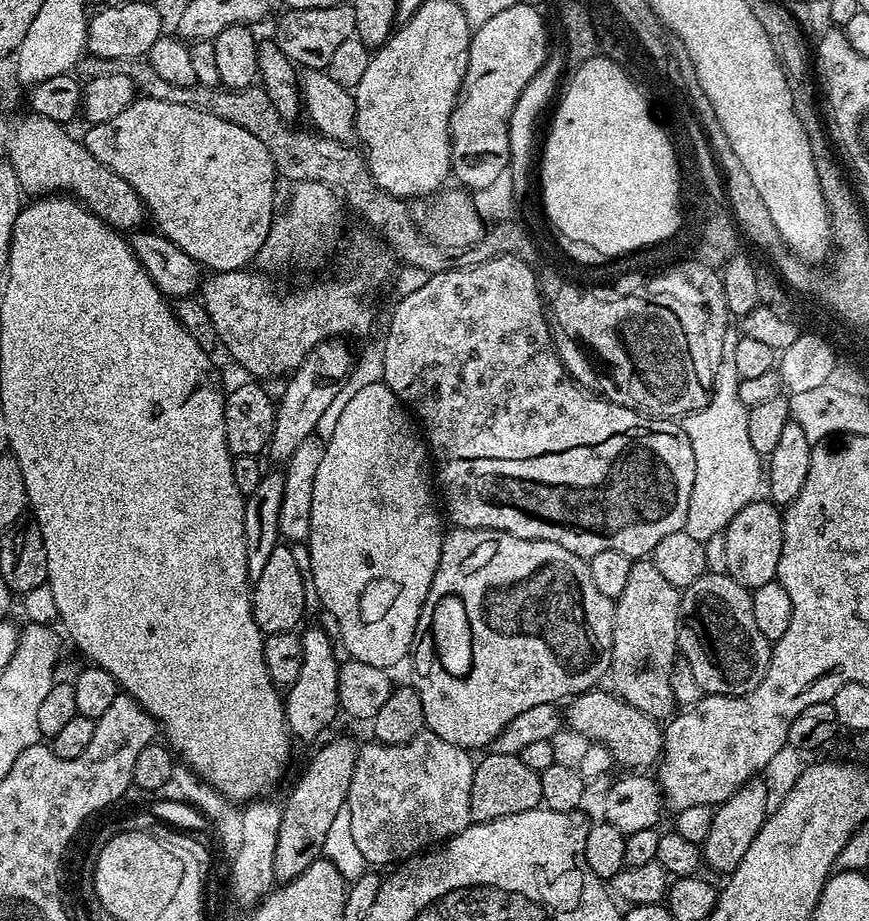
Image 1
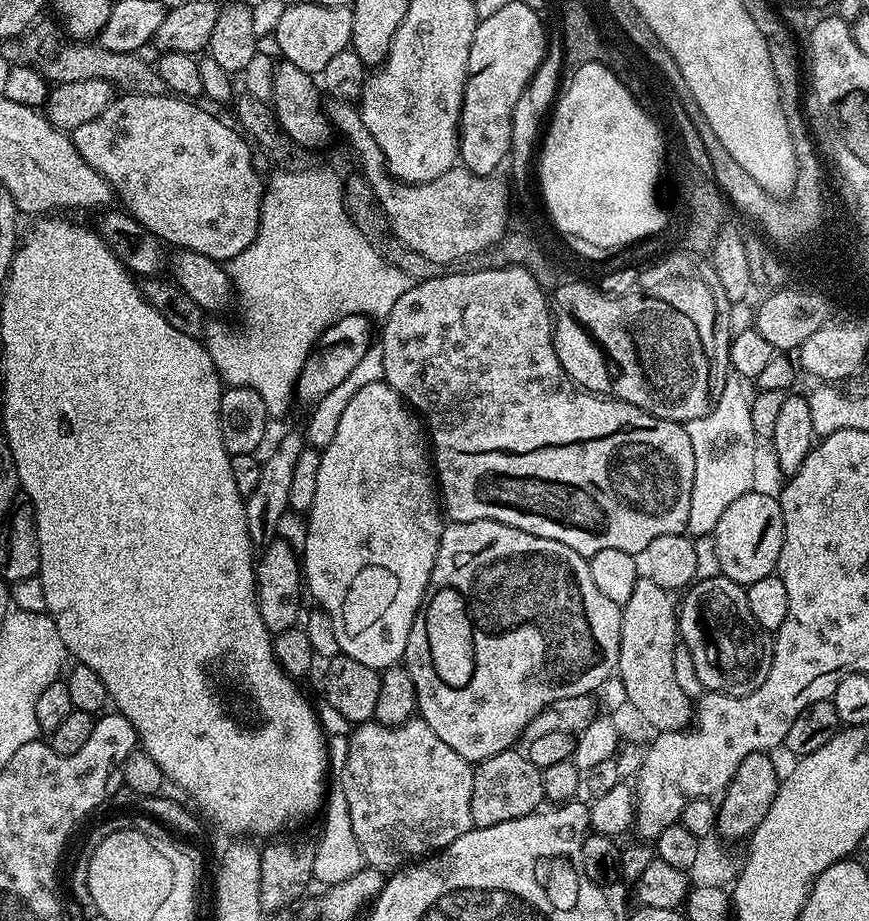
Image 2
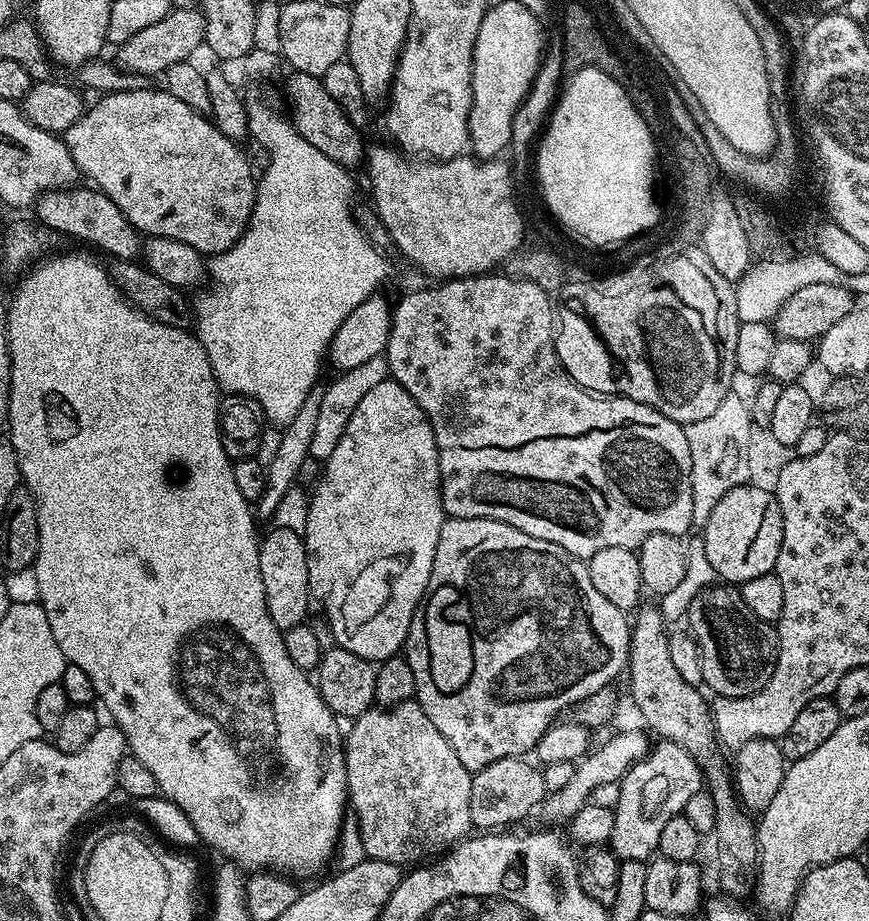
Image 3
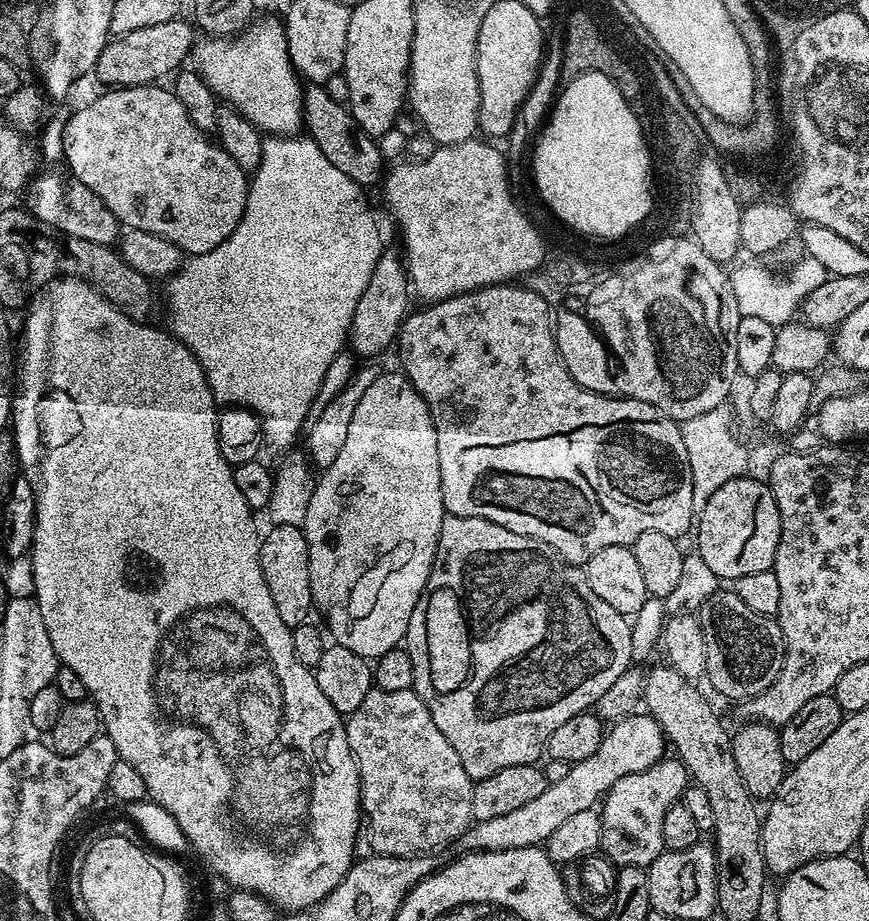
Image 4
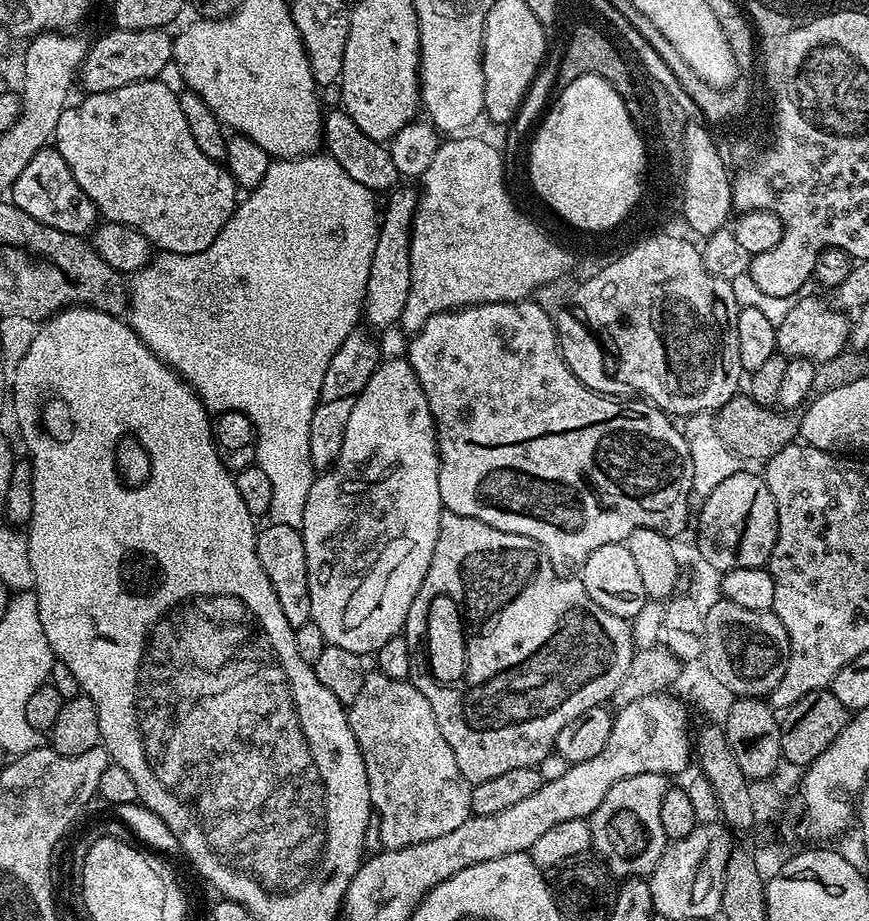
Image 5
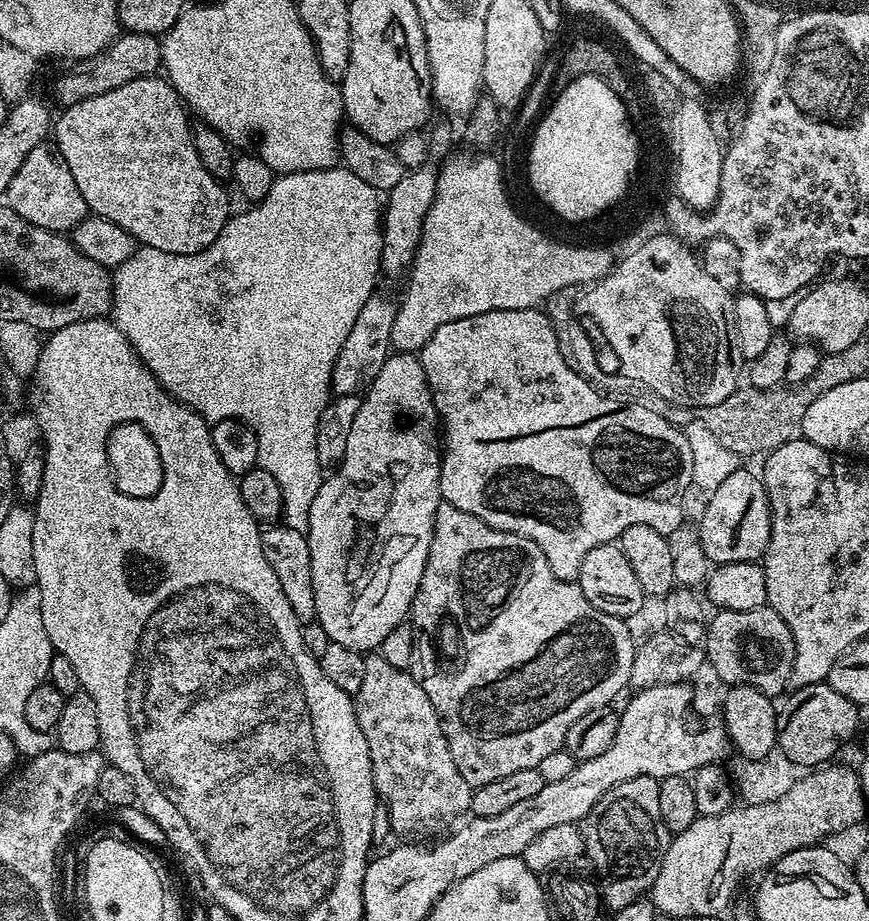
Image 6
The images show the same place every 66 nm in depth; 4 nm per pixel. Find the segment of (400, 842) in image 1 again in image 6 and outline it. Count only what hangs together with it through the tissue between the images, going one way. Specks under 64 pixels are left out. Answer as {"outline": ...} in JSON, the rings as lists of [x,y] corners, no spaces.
{"outline":[[[378,654],[365,655],[362,690],[354,693],[354,703],[358,726],[362,726],[366,746],[370,746],[376,794],[383,807],[384,804],[388,807],[388,820],[394,831],[424,832],[427,828],[438,827],[443,820],[452,820],[460,815],[463,817],[471,809],[473,788],[466,782],[466,778],[462,778],[462,774],[458,774],[458,766],[454,766],[454,758],[450,754],[450,746],[446,742],[438,714],[430,698],[426,698],[426,690],[422,690],[411,671],[390,666],[390,662]]]}

